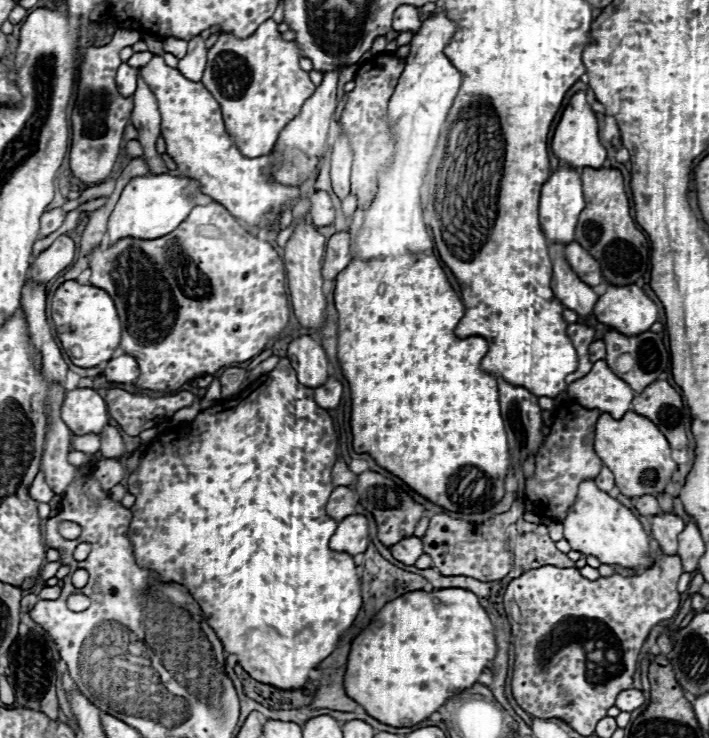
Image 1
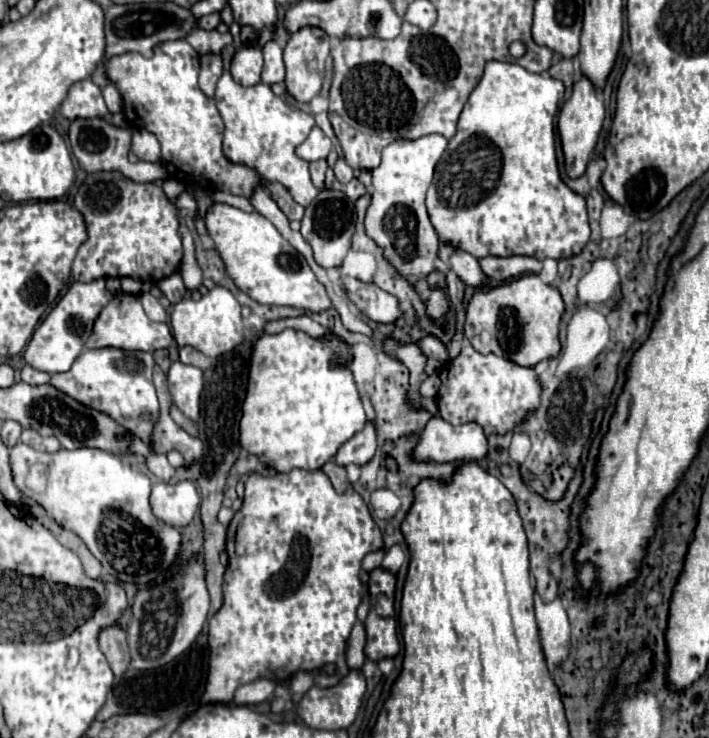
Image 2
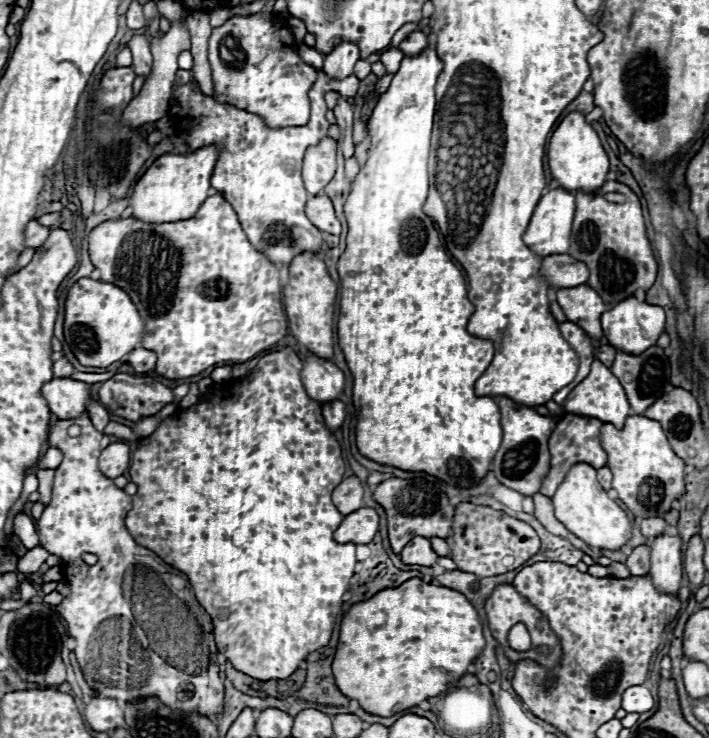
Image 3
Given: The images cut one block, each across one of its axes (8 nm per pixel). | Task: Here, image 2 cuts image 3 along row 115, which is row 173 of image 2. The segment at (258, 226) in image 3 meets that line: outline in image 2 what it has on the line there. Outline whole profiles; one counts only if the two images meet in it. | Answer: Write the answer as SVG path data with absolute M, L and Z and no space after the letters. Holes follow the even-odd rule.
M168 40L154 46L154 54L144 58L142 54L128 52L112 56L106 62L106 76L118 88L124 100L124 118L134 128L152 132L162 146L162 164L170 178L184 184L224 186L222 192L250 196L258 184L254 170L232 164L222 154L222 118L214 106L214 100L206 98L198 88L200 56L184 40ZM316 160L316 162L310 162L310 174L312 174L312 182L316 186L322 186L324 184L324 174L328 170L328 164L326 160Z

